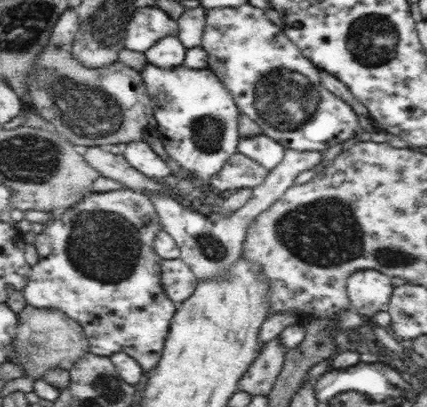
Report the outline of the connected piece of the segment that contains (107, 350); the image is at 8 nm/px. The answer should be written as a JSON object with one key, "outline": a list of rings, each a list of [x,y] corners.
{"outline":[[[119,189],[103,193],[89,192],[89,194],[85,194],[81,200],[69,208],[49,211],[47,222],[43,222],[43,224],[45,225],[44,229],[41,233],[37,234],[34,241],[38,252],[38,261],[36,265],[31,267],[27,286],[22,290],[25,300],[29,305],[37,308],[60,310],[67,317],[79,323],[88,338],[89,352],[96,354],[100,358],[110,357],[115,353],[128,354],[139,363],[139,366],[147,374],[152,368],[157,366],[161,354],[163,354],[164,342],[178,305],[167,297],[167,293],[165,293],[165,290],[161,286],[162,258],[155,252],[153,241],[157,236],[157,232],[164,230],[164,228],[157,216],[155,207],[153,207],[153,203],[151,203],[151,199],[143,193],[134,192],[130,189]]]}

